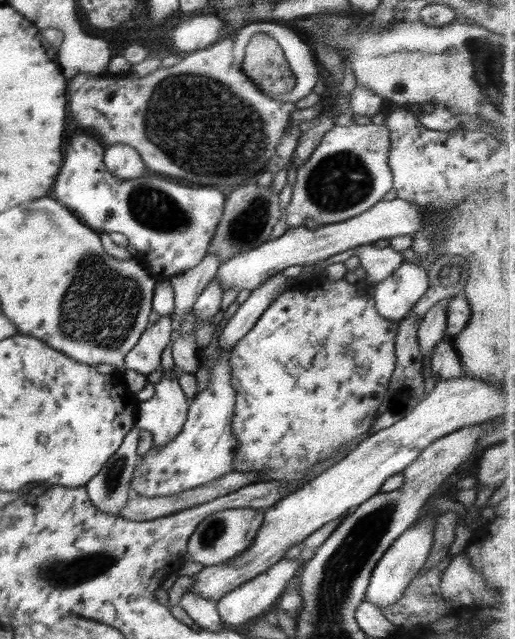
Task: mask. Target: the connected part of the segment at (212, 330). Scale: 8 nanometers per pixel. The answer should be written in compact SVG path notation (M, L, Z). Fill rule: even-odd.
M191 308L191 313L182 315L180 321L179 336L185 335L185 333L191 333L191 331L193 331L193 335L195 335L195 341L197 341L197 357L199 357L201 365L205 365L207 361L213 361L213 359L217 359L217 362L209 368L207 388L205 388L205 391L199 392L195 398L193 398L191 405L188 406L187 419L185 420L185 424L181 426L181 430L177 433L177 436L167 442L166 445L152 447L141 457L139 464L135 466L133 476L131 476L131 482L129 482L129 492L133 497L173 495L177 492L185 491L186 489L193 489L199 487L199 485L207 484L209 481L213 481L233 471L232 462L238 451L239 441L235 438L233 428L231 428L231 417L234 415L235 397L237 397L235 393L237 393L237 390L235 390L235 386L233 386L233 382L231 382L231 366L229 366L230 352L223 350L223 348L219 346L220 326L219 324L215 325L212 319L198 319Z

